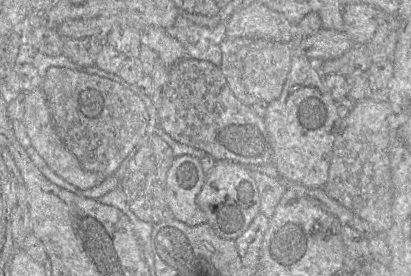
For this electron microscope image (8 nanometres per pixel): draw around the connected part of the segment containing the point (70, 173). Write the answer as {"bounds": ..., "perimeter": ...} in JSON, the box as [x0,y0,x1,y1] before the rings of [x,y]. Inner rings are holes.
{"bounds":[22,89,104,190],"perimeter":[[[42,89],[23,94],[24,117],[22,123],[31,141],[32,147],[45,161],[49,169],[58,177],[73,187],[86,190],[99,185],[104,180],[104,176],[91,172],[83,168],[80,161],[74,157],[63,145],[54,125],[50,109],[46,102],[46,96]]]}

